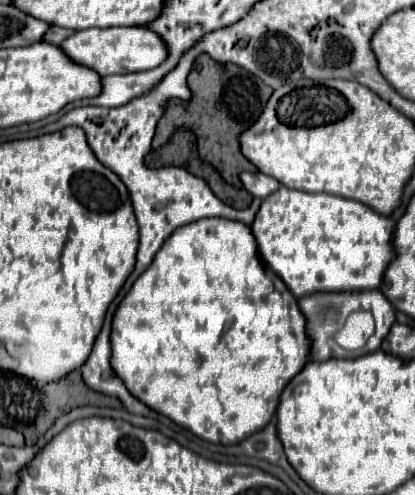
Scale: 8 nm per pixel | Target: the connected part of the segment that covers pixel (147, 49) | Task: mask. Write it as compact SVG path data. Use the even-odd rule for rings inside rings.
M108 27L108 29L82 29L70 35L62 49L70 59L80 65L92 67L100 75L114 75L114 73L134 73L134 71L148 71L158 67L168 59L168 47L164 47L164 39L148 31L148 27Z

